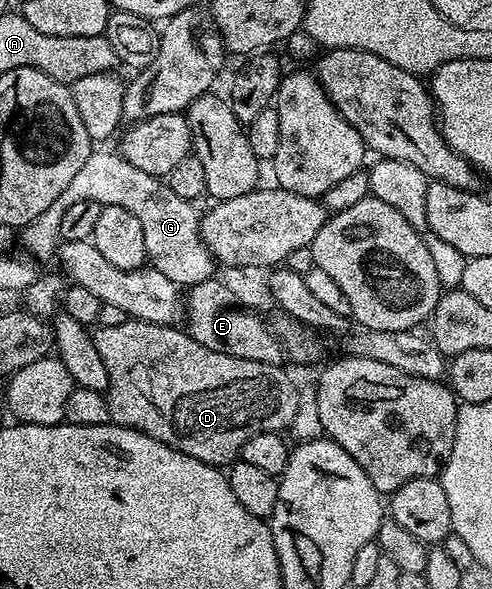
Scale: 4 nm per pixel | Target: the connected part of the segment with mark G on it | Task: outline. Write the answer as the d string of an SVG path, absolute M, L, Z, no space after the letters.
M93 151L89 159L85 159L81 171L73 175L73 183L65 200L55 201L49 211L37 215L33 223L25 226L21 241L27 244L28 251L39 257L47 257L50 253L52 256L56 252L61 231L61 215L65 215L68 205L81 203L81 199L93 199L102 205L116 205L125 207L125 211L133 211L145 231L145 249L150 266L161 271L161 275L165 275L175 285L190 287L214 276L215 260L200 239L200 214L195 213L196 206L181 199L181 195L173 195L166 180L133 167L133 163L126 161L117 151Z

